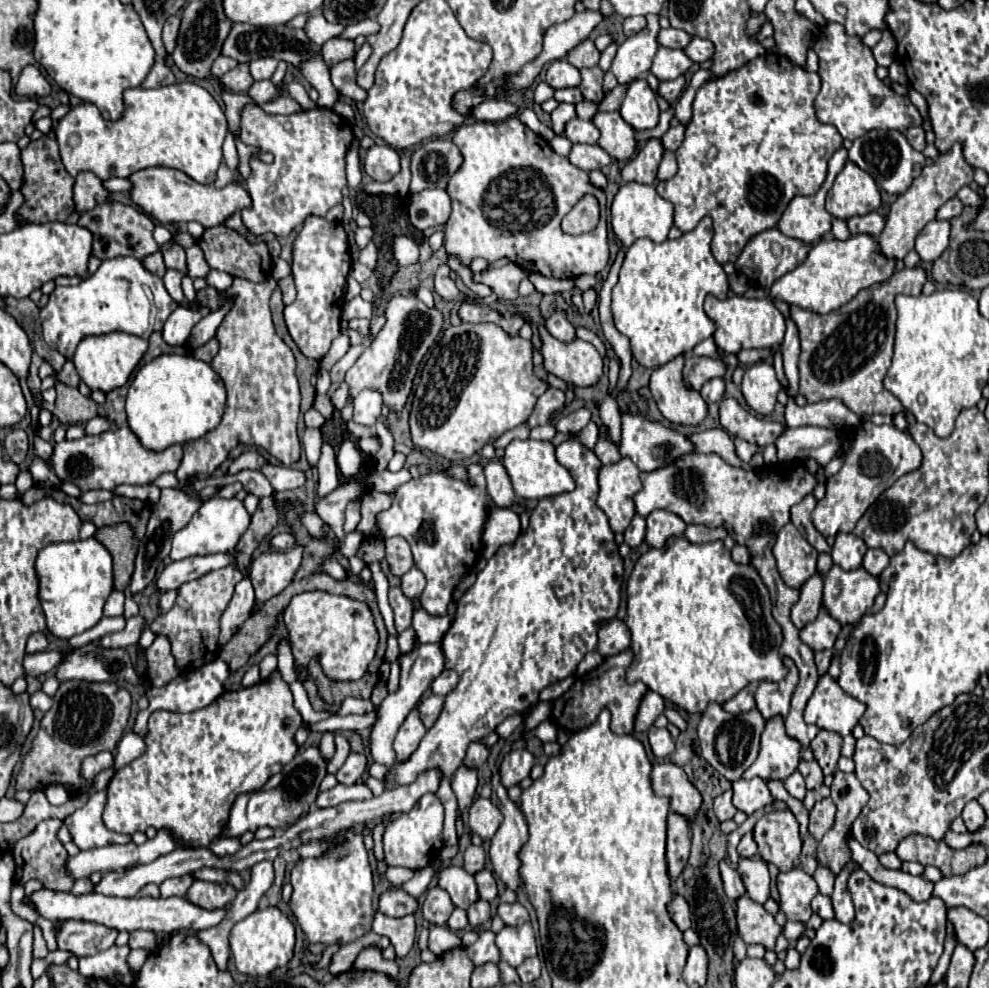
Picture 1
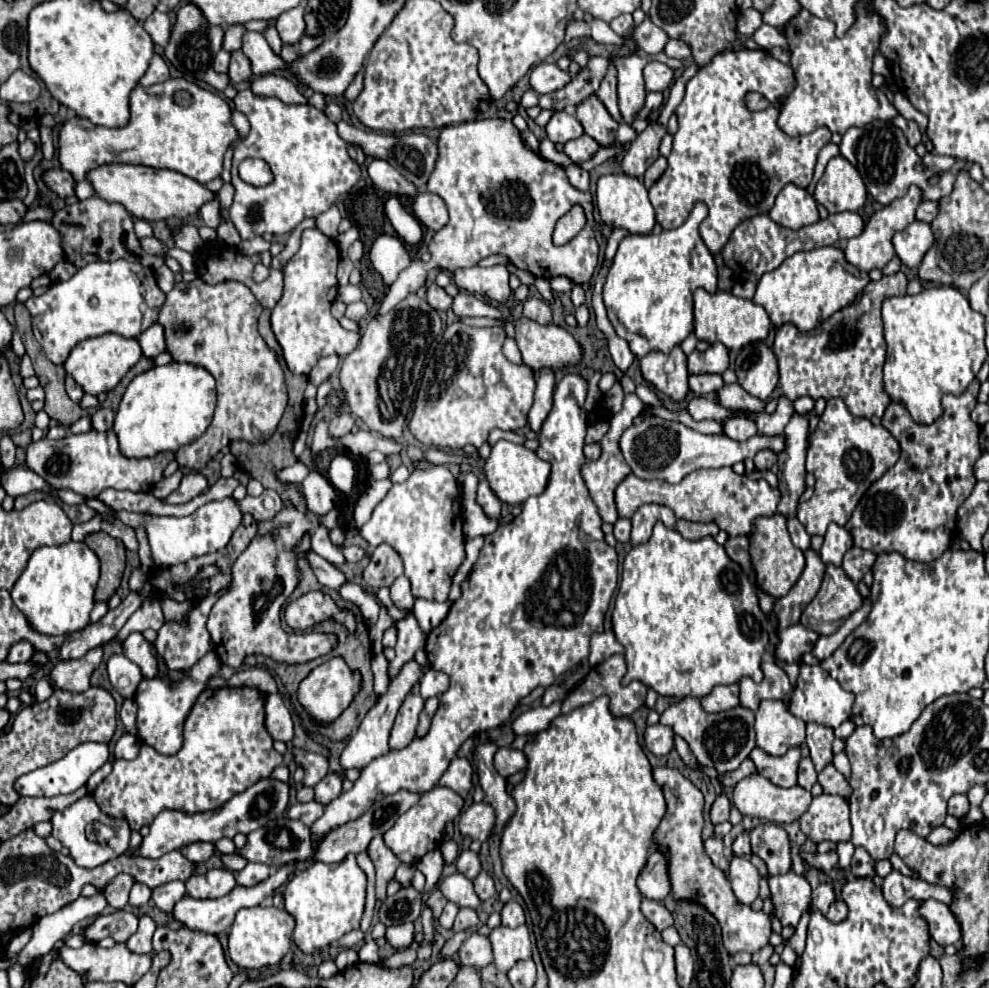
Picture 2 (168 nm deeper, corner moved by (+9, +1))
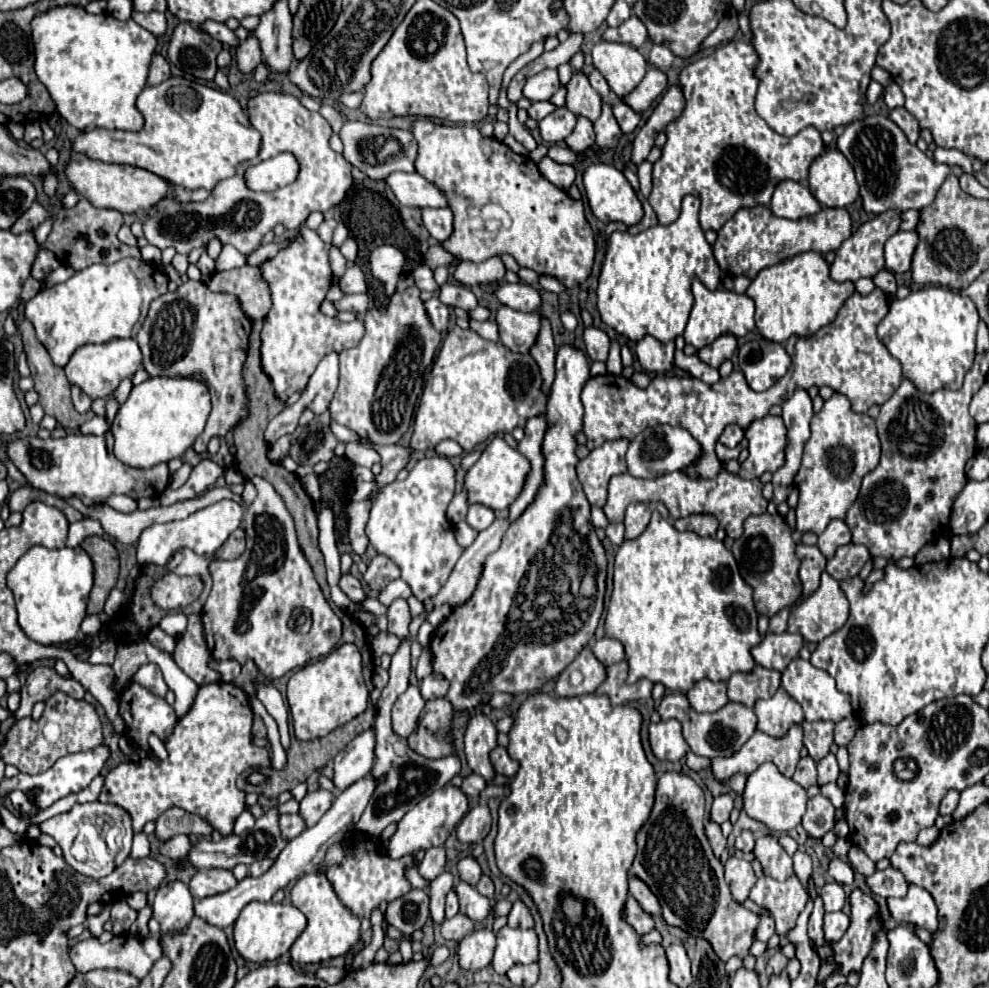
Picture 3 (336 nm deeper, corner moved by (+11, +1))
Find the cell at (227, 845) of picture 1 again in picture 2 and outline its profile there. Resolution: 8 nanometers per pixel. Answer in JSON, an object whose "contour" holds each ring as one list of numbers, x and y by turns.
{"contour":[[191,843,179,849,189,861,193,863,203,863,207,861,213,853,215,853,215,845,213,843]]}

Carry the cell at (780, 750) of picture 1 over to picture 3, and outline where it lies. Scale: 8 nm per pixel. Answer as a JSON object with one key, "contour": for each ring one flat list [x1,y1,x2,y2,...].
{"contour":[[779,687,771,699,759,699,759,703,755,703,753,709,759,719,757,729,771,737,783,737,793,723,803,721,801,705,795,699,791,699,787,691,783,691,783,687]]}

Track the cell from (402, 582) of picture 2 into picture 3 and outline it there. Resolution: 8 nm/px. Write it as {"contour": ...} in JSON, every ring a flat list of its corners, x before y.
{"contour":[[395,599,391,605,389,605,389,611,387,611,387,633,393,633,397,637,407,637,409,633,409,623,411,623,411,613,409,605,405,599]]}

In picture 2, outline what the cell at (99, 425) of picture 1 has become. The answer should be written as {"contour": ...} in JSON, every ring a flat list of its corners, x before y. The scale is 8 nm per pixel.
{"contour":[[95,409,95,413,91,415,91,425,95,431,109,431,113,427,113,411,111,409]]}

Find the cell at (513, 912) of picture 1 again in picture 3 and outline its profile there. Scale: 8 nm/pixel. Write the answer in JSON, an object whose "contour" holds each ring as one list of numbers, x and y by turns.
{"contour":[[517,899,513,903,513,909,509,913,509,923,507,925,509,927,521,927,521,929,527,929,527,927,533,927,535,925,531,911,527,909,527,905,521,899]]}

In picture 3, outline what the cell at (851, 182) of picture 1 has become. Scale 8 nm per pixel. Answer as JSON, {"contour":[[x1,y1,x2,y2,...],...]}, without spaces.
{"contour":[[825,149,809,167,809,189,821,205,847,207,859,197,853,167,839,149]]}

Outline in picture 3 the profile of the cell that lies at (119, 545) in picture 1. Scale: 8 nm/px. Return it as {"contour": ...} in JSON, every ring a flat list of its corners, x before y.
{"contour":[[87,537,81,543,81,549,91,555,91,561,95,565,95,585,87,603,87,615,95,615,103,611,107,595,117,583,119,555,117,549,103,537]]}

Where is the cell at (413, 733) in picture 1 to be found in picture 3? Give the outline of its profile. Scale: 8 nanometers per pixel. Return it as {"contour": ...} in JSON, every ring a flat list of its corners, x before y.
{"contour":[[409,685,405,693,399,695,393,707,393,729,401,737,409,737,417,727,417,719,425,707,425,699,419,693,417,685]]}

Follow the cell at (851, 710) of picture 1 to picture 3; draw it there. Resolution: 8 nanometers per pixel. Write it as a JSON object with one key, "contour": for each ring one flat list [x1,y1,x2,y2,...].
{"contour":[[795,657,787,665,787,669,781,673,781,685,795,701,801,703,807,721,835,721,837,723,837,721,853,715,849,695,841,693,835,687,835,679,827,671,813,667,809,661,805,661,801,657]]}

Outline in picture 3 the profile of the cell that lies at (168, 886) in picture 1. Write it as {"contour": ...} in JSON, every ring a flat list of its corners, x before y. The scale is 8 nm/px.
{"contour":[[181,881,159,887,153,901,153,917,161,925,161,935,183,933,189,921,195,917,193,903,195,899,189,893,189,887]]}

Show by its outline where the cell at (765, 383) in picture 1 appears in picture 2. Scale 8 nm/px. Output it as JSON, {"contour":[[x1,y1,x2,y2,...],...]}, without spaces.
{"contour":[[765,343,743,347,735,359,737,383,753,397,767,401,779,383,779,369,773,351]]}

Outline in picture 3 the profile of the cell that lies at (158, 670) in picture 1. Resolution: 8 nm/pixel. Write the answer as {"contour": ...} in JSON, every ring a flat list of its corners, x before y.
{"contour":[[189,615,187,631,179,637,177,649,173,659,177,661,179,669,189,675,197,685,205,683,217,683,221,681,221,675,213,669,209,669,209,651,205,645,203,625,199,615]]}

